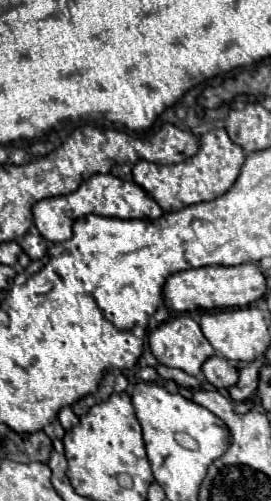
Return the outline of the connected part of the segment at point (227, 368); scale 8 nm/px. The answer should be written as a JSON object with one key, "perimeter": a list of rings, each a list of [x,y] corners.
{"perimeter":[[[211,356],[203,364],[203,376],[215,388],[231,388],[237,382],[239,372],[227,358]]]}

